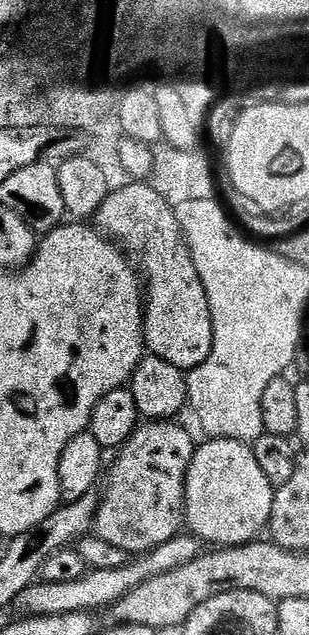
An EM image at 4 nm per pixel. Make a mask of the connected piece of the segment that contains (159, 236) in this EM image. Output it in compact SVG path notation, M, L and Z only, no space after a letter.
M134 183L122 190L110 192L103 207L99 207L95 225L114 245L131 255L139 266L147 290L143 297L146 350L152 356L186 371L199 367L199 363L207 363L207 355L211 355L213 346L211 307L207 303L207 291L203 291L203 279L199 279L199 271L195 271L195 259L191 259L191 251L185 246L185 236L179 227L176 208L169 205L153 184Z

